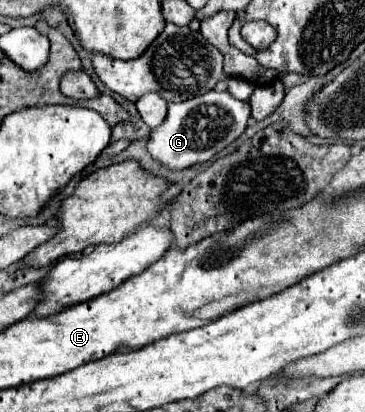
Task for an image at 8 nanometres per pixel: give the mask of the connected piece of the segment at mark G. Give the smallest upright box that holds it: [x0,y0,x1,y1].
[149,89,249,169]

